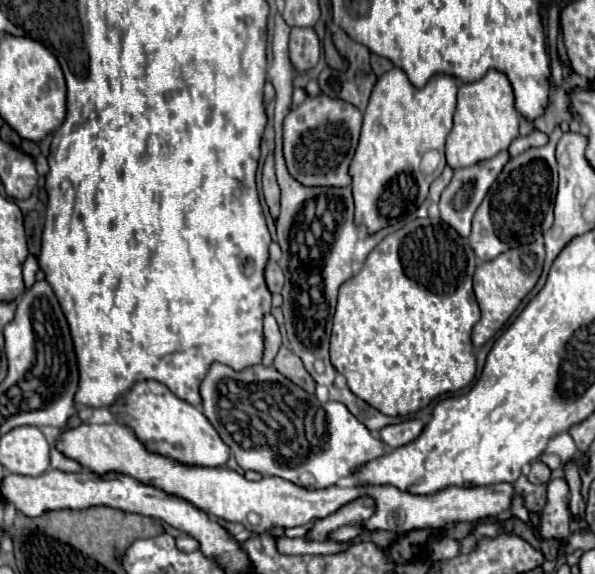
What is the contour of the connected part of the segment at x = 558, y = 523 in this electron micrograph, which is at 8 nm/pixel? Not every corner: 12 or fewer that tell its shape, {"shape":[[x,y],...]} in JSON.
{"shape":[[566,480],[548,482],[540,536],[568,544]]}

